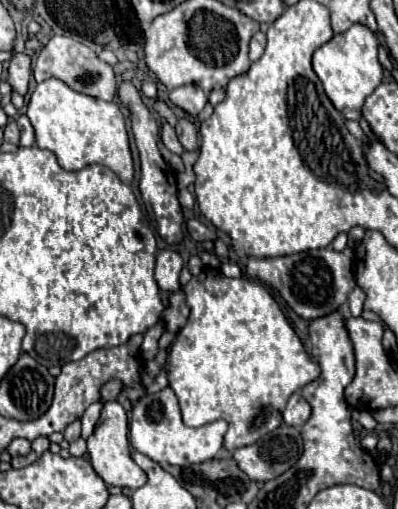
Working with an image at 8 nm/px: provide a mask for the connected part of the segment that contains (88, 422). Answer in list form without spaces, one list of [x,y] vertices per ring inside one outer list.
[[[97,401],[97,403],[91,403],[91,405],[85,409],[85,413],[83,413],[83,417],[81,417],[81,423],[83,423],[83,433],[81,433],[81,437],[83,437],[83,439],[87,439],[87,437],[93,433],[93,427],[95,427],[95,423],[97,423],[97,419],[99,419],[101,407],[103,407],[103,403]]]

